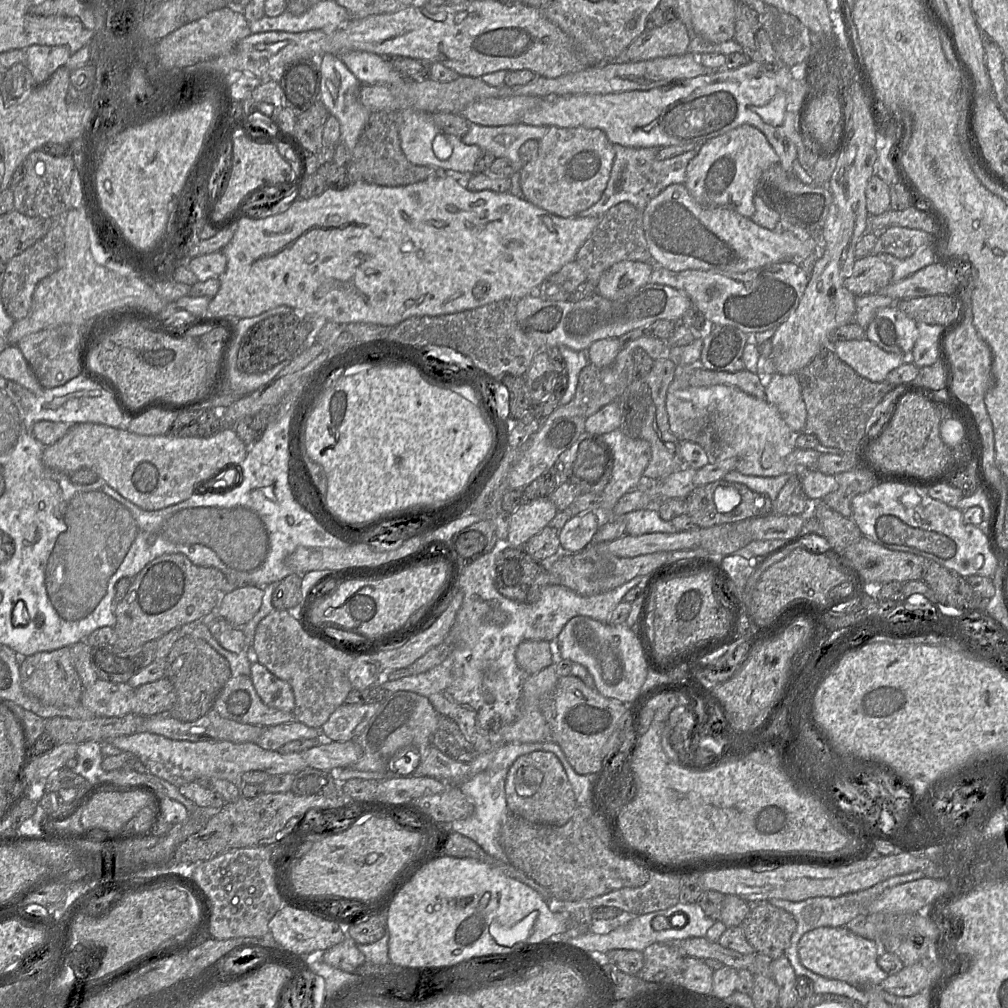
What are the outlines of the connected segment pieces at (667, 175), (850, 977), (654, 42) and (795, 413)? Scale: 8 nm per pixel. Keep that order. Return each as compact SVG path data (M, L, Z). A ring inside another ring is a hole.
M614 144L614 161L605 191L599 201L582 211L579 217L591 216L601 218L611 207L623 202L630 203L638 210L643 211L647 204L668 186L684 184L687 165L697 155L698 150L659 160L656 156L658 149L632 148Z
M818 927L806 932L798 943L798 954L802 965L812 972L856 987L877 986L889 976L877 963L880 954L877 942L859 936L846 927Z
M680 19L660 27L645 30L622 53L615 62L639 62L659 57L689 53L690 38Z
M775 372L766 381L766 400L778 409L795 435L804 431L807 410L796 374Z

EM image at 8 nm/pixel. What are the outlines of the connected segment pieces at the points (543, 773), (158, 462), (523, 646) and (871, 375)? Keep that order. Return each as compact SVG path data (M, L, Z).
M533 751L514 761L507 770L505 795L511 813L542 825L566 824L578 806L563 765L553 753L547 751Z
M79 423L56 443L46 446L42 454L43 464L55 471L69 474L81 468L97 473L112 489L124 498L147 511L160 510L190 498L198 487L212 485L234 476L235 468L246 458L249 446L237 435L234 427L222 426L209 437L178 437L170 433L147 436L134 434L127 429L96 423Z
M523 640L516 649L516 661L526 675L533 675L553 664L549 641Z
M868 338L836 341L833 351L859 375L873 382L886 381L890 371L909 360L881 349Z

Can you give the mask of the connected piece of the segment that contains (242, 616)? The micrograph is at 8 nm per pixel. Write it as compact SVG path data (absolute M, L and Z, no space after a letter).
M244 585L224 593L217 607L217 613L231 626L248 623L259 611L263 588Z

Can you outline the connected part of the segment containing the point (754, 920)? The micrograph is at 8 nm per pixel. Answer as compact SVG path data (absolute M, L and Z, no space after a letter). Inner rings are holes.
M761 901L752 904L750 913L740 926L747 941L756 952L775 960L784 955L789 947L791 937L797 927L797 922L791 913L773 906L768 901Z

